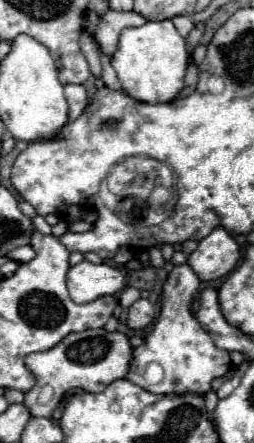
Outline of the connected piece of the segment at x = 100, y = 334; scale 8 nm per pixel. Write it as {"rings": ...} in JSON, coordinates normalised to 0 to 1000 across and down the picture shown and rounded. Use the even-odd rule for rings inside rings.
{"rings":[[[346,743],[315,752],[276,752],[220,783],[165,797],[118,797],[102,806],[94,815],[102,833],[142,851],[150,869],[102,887],[94,910],[134,941],[197,946],[260,883],[323,878],[346,887],[394,887],[441,860],[480,856],[512,833],[512,806],[520,806],[520,783],[488,752],[465,752],[465,747],[425,752],[409,743]],[[157,887],[189,896],[157,896]]]}

